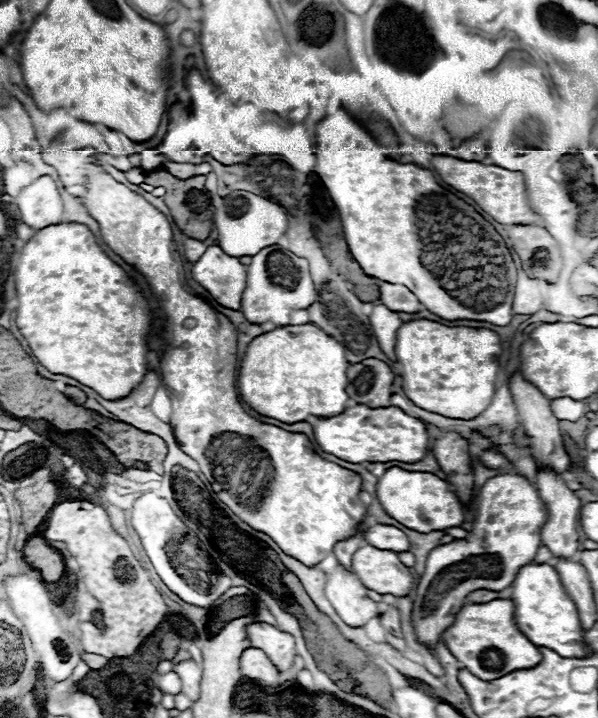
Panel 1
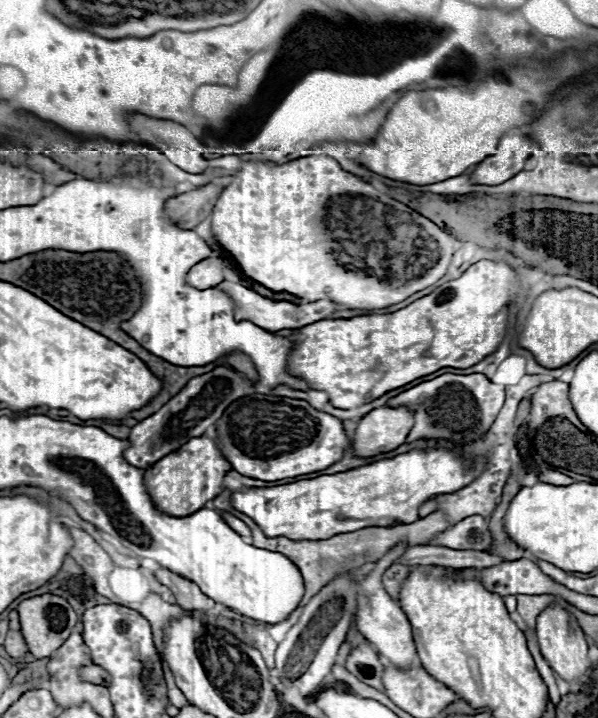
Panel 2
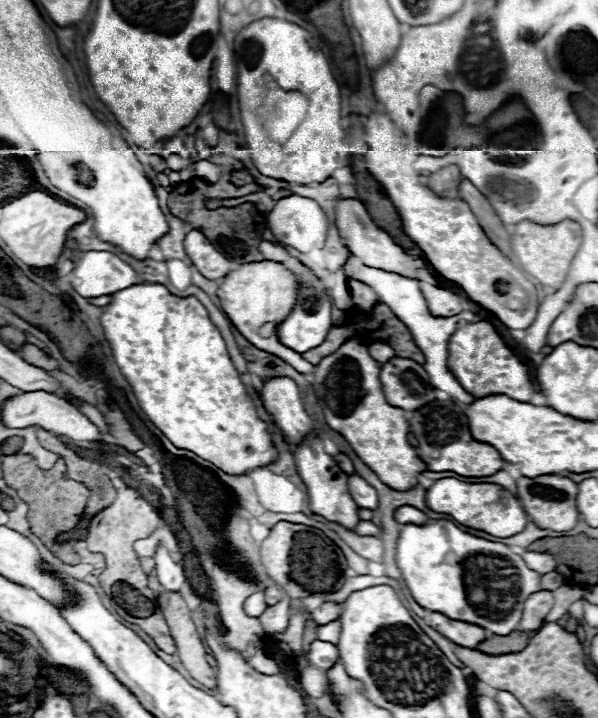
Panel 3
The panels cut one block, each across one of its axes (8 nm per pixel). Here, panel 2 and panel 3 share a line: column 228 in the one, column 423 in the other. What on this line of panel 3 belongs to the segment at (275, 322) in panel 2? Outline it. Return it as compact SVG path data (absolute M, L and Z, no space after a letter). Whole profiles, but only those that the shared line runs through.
M420 282L420 292L426 298L432 316L456 316L462 312L462 300L458 294Z

